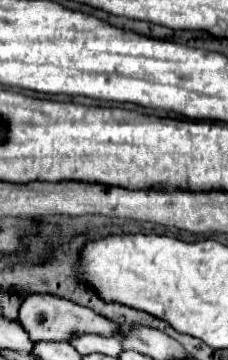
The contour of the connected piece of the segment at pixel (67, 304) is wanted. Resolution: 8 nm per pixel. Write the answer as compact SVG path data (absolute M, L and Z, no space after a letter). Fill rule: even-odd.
M31 293L23 299L19 307L19 323L31 337L31 341L67 341L73 337L73 333L107 333L117 335L121 331L119 325L115 325L111 319L95 313L89 307L81 307L73 301L67 301L57 295L49 293Z

